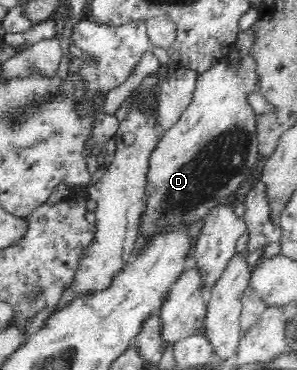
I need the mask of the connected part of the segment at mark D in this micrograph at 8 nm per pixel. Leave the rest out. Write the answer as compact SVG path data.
M250 30L239 33L235 43L239 52L237 67L224 60L203 73L197 72L192 103L171 129L161 132L161 139L150 153L145 172L142 197L145 209L138 217L133 257L157 235L178 229L179 225L189 227L226 202L257 165L255 112L247 101L249 94L259 91L255 63L246 51L251 40Z

